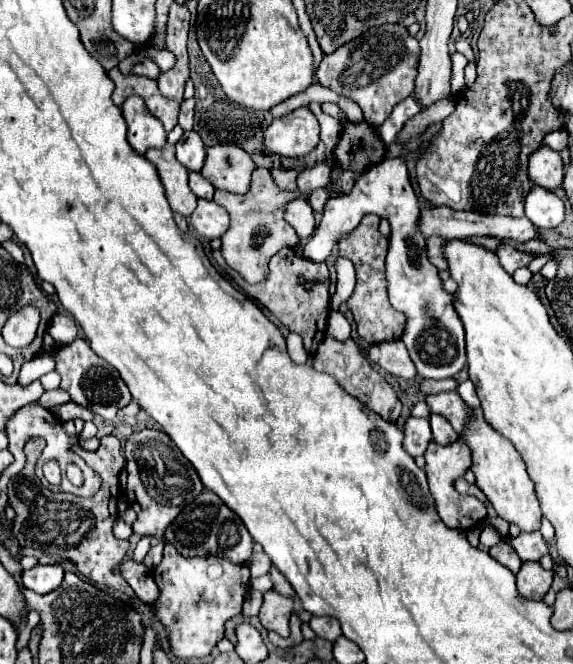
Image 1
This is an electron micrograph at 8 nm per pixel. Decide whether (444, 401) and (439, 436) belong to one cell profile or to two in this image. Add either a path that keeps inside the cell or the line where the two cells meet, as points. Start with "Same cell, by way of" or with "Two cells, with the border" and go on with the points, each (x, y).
Two cells, with the border (431, 414), (439, 414), (440, 416), (444, 416), (444, 418), (446, 418), (446, 420), (450, 422), (450, 424), (454, 427), (454, 430), (459, 435)

